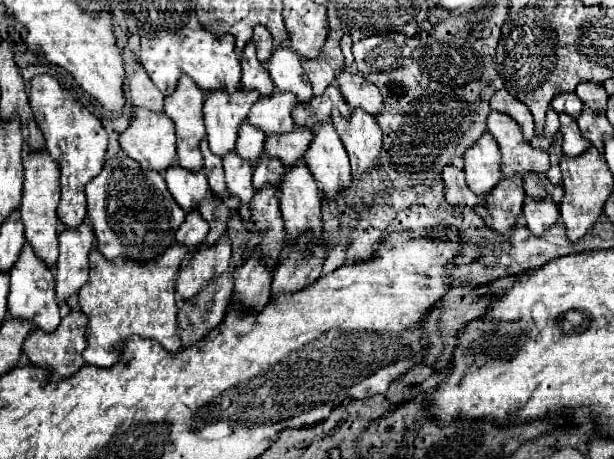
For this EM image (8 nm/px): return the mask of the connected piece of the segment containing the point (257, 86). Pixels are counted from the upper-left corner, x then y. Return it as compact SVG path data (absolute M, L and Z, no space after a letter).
M252 42L242 52L242 90L258 90L260 96L270 96L274 92L274 84L264 66L258 62Z

